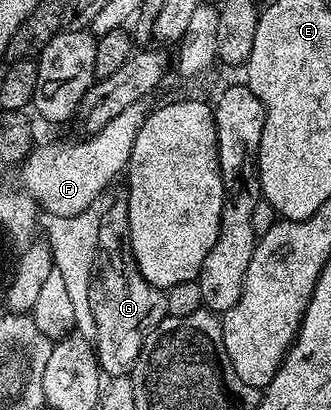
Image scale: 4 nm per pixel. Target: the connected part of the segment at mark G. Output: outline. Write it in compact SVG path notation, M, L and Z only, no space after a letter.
M128 202L113 203L100 212L95 278L90 289L95 317L97 364L106 376L129 375L145 338L167 318L167 301L162 288L151 285L139 273L129 244Z

